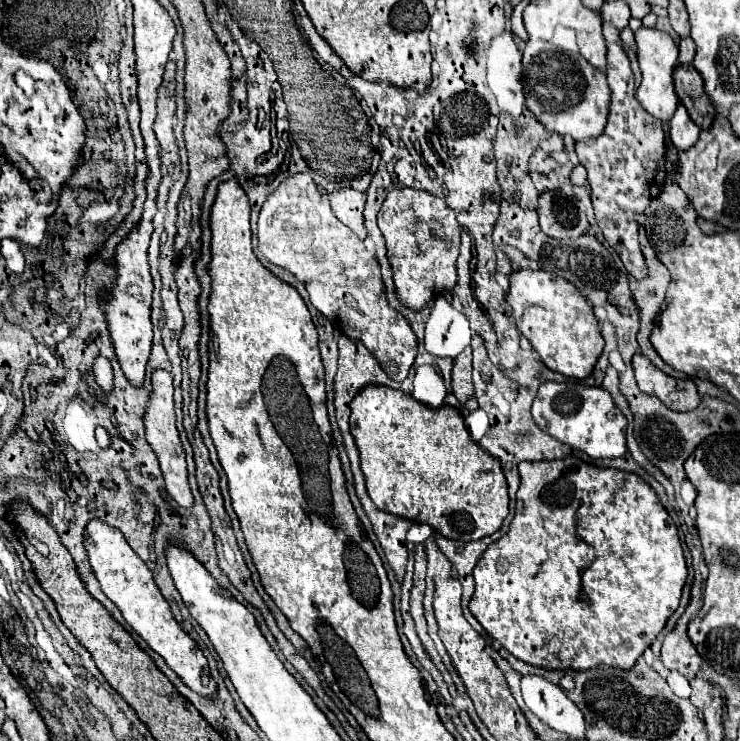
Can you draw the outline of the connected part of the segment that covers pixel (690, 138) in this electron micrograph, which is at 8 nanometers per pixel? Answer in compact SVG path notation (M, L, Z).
M680 104L674 118L670 120L670 138L672 138L674 146L690 148L698 142L698 134L700 134L700 130L694 126L694 122L690 122L686 108Z

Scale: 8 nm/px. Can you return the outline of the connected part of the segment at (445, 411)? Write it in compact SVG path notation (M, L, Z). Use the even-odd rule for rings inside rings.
M366 386L352 402L350 430L360 450L360 464L366 476L368 494L380 510L412 522L428 524L434 532L462 542L480 540L502 526L502 520L508 514L508 486L500 460L470 438L460 410L452 406L430 410L406 392Z

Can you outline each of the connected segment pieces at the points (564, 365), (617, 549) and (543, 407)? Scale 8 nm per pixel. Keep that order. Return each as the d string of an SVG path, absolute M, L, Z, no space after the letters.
M516 270L510 274L506 302L512 306L518 330L532 342L550 370L580 380L592 374L596 360L602 354L604 338L598 320L592 314L592 306L572 282L544 270Z
M566 456L562 460L540 460L540 462L520 462L520 488L518 488L518 500L516 500L516 516L510 524L510 530L498 540L492 542L482 558L478 560L478 566L474 568L474 580L476 590L470 600L470 610L474 618L484 626L484 630L500 642L514 658L540 666L540 668L558 668L558 670L588 670L600 664L606 666L618 666L618 668L630 668L640 658L640 654L656 640L658 632L666 626L668 616L672 616L678 608L682 586L688 576L688 568L684 562L680 538L674 520L666 512L666 508L660 504L654 488L644 482L640 476L632 472L622 472L614 468L598 468L592 464L586 464L574 456Z
M544 382L534 398L532 416L540 430L558 442L586 452L592 458L620 458L626 448L626 418L604 388L574 382Z

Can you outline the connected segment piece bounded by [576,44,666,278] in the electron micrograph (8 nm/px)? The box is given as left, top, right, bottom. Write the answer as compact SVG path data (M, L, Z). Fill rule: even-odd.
M608 44L606 60L608 82L612 88L608 124L602 136L578 142L576 154L588 172L596 222L602 228L604 238L618 252L628 274L642 278L642 274L646 274L646 264L638 246L638 224L634 212L644 212L664 186L664 130L662 122L642 110L634 96L634 74L626 50L620 44Z

